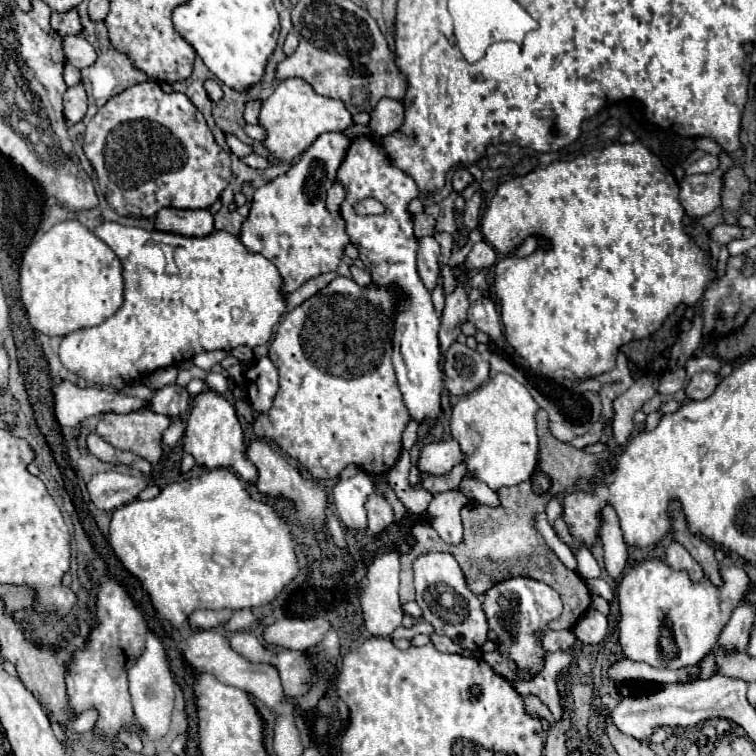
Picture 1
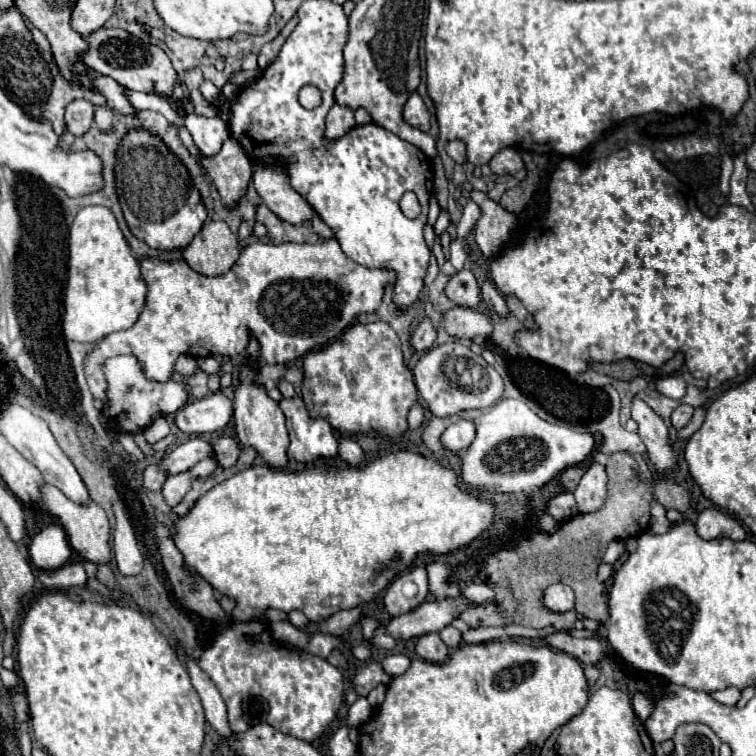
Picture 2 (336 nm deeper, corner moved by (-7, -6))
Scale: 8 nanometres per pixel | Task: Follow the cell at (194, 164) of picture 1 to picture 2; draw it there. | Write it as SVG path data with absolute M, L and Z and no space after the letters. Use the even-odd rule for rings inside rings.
M148 129L128 131L116 151L116 193L124 219L134 237L156 249L186 247L208 217L200 191L194 187L184 163L170 151L160 135Z

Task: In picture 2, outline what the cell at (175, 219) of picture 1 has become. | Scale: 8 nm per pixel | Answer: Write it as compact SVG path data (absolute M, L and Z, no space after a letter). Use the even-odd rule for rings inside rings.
M208 221L182 249L186 263L202 275L222 275L240 255L238 237L224 221Z

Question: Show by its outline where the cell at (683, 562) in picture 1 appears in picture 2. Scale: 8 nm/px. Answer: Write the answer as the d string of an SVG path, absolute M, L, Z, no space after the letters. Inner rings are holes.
M720 509L702 511L696 521L696 533L706 541L722 537L728 537L732 541L742 541L746 537L744 527L732 515L722 513Z

